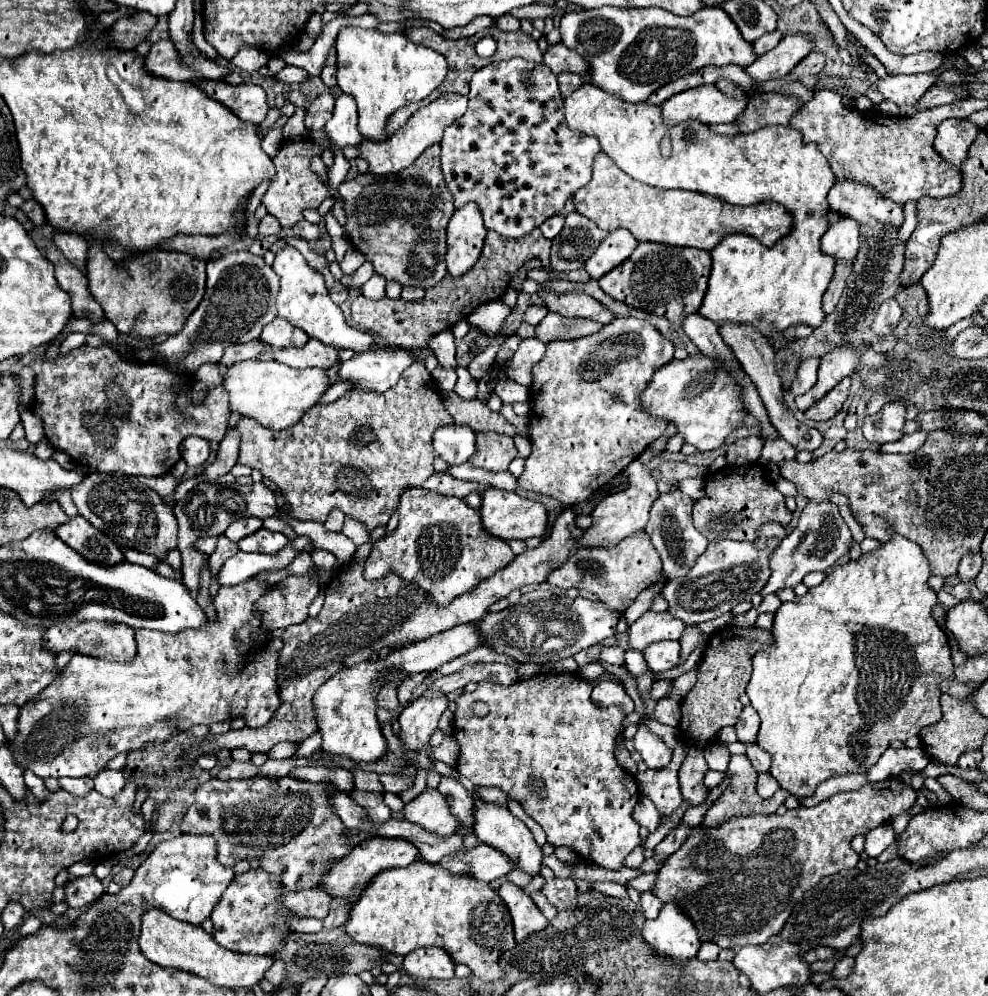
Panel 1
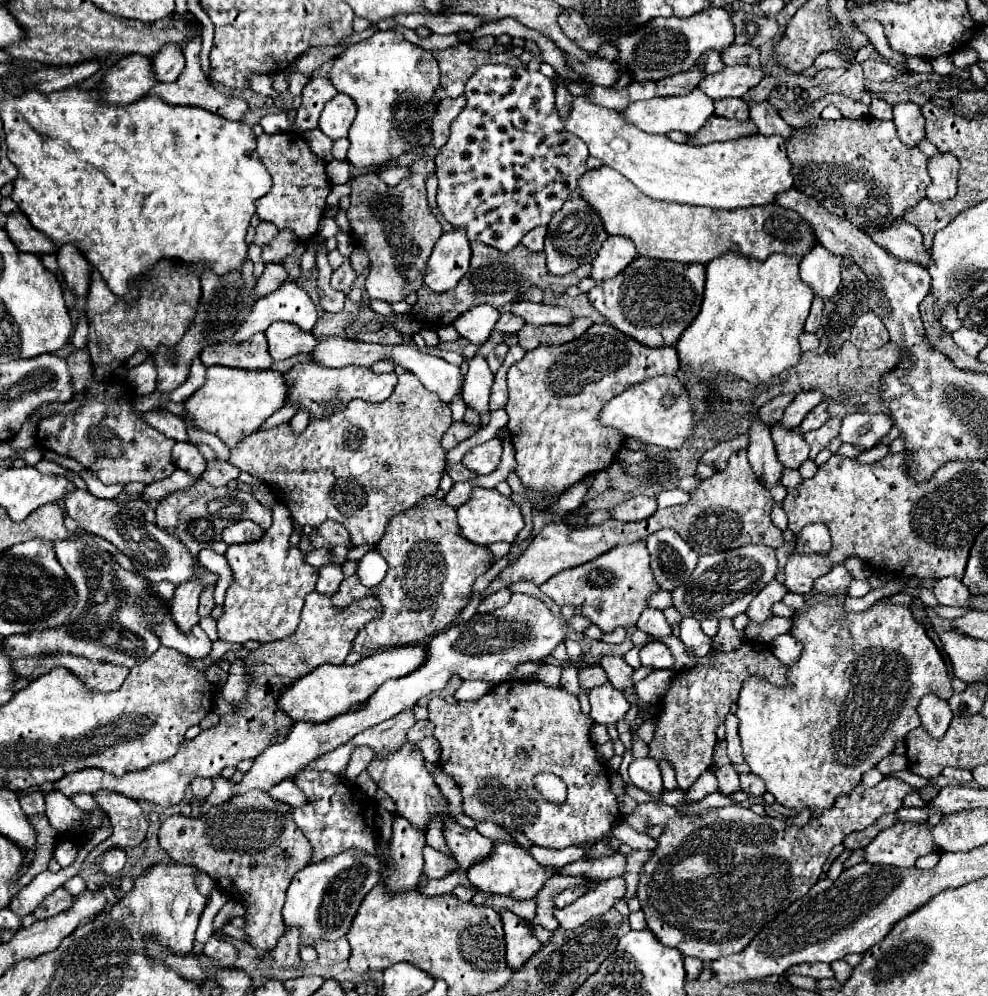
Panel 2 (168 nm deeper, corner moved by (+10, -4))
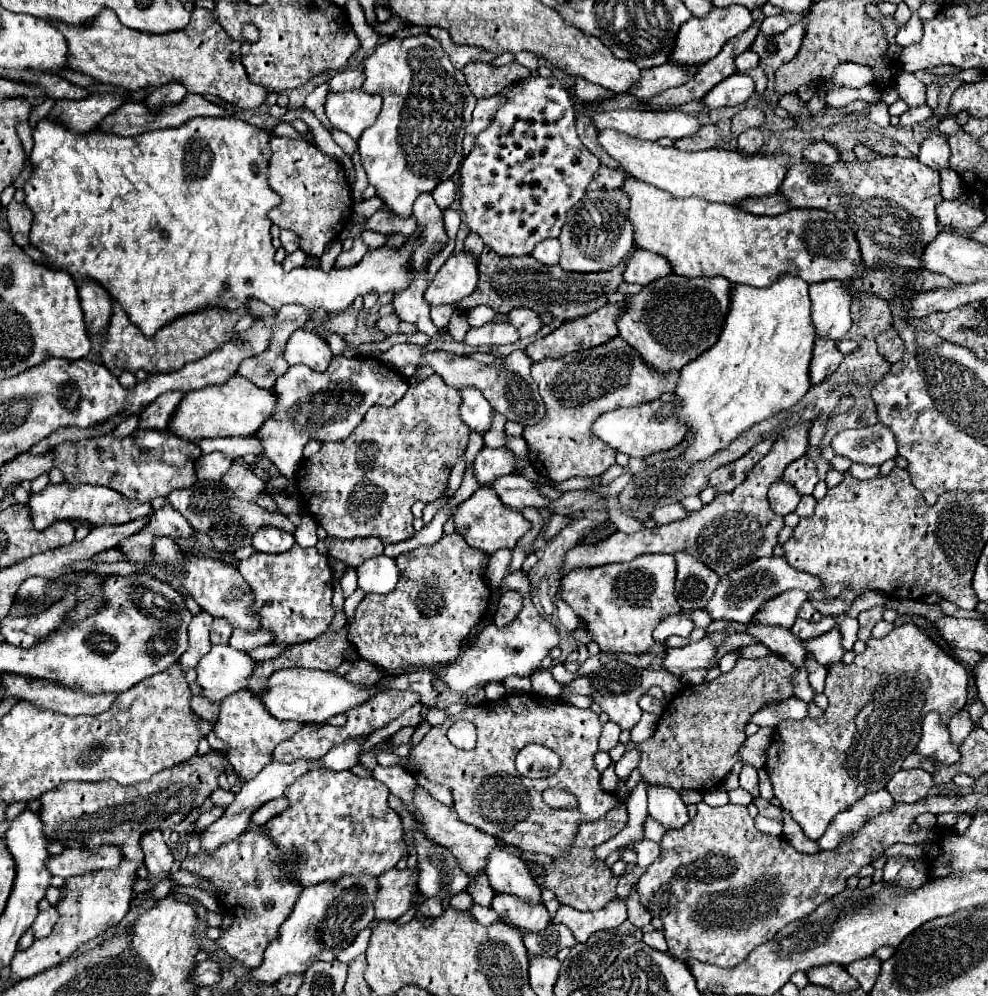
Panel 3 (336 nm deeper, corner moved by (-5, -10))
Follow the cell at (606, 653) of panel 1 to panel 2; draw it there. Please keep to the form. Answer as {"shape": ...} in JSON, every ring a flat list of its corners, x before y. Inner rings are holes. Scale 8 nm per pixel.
{"shape":[[604,657,604,659,600,659,600,665,602,665,602,669,606,671,608,681,610,681,616,689,626,691,626,689,634,687,634,683,632,683,632,673,634,673,634,669,632,669,622,657]]}

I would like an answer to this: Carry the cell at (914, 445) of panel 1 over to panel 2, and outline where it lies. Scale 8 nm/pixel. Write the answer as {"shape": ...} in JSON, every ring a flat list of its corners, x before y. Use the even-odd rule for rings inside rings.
{"shape":[[876,445,876,447,872,447,872,449,864,451,864,453,860,453,856,461,858,461,858,463,876,463,876,461,880,461,880,459,886,457,886,455,888,455,888,447]]}

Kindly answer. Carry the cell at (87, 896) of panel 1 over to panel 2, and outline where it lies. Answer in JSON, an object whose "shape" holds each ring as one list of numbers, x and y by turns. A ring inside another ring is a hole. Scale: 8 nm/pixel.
{"shape":[[58,887,56,891,52,891,42,899,42,903,34,909,32,915,36,919,48,919,62,913,64,909,70,909,70,905,72,905,72,895,64,887]]}

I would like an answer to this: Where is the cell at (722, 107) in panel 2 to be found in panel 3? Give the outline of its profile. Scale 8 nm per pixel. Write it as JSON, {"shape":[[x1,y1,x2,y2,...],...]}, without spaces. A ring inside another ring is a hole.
{"shape":[[751,127,749,131,743,131,737,141,739,141,739,151,743,155,753,155,763,145,763,131,759,127]]}

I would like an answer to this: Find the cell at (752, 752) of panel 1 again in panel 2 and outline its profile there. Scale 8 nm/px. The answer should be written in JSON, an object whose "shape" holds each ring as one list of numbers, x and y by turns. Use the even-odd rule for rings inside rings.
{"shape":[[742,773,740,775,740,789,750,795,750,797,762,797,764,789,764,781,760,781,760,777,752,775,752,773]]}

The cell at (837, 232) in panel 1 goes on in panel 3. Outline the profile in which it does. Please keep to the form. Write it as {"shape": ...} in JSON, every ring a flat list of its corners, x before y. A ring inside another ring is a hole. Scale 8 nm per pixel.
{"shape":[[827,281,815,283,809,287,813,325,817,335,831,337,833,341,841,339,851,327,851,295,849,283]]}

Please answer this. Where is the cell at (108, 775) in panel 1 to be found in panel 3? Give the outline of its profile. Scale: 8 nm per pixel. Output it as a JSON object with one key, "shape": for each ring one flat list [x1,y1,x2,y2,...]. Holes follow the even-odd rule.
{"shape":[[159,829,149,831,147,835,143,835,141,839,141,849,145,853,145,867,153,877,159,875,167,875,173,863,173,855,169,851,169,847,163,841,163,835]]}

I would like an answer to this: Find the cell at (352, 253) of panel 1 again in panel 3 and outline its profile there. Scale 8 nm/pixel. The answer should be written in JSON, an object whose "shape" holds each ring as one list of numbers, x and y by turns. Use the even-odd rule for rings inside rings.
{"shape":[[357,237,355,243,353,243,353,249,351,249,351,251,343,251,343,253,337,257,335,267,337,267,337,269,341,269,341,267,353,267,353,265,357,265,357,263,363,259,365,253,367,253,367,247,365,247,363,241]]}

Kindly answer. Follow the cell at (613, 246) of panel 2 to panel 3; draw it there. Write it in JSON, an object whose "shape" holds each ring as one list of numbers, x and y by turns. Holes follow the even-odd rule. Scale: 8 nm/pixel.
{"shape":[[635,247,627,259,623,279,625,279,625,283,645,285,645,283,651,283,669,273,671,273,671,267,661,255,641,249,641,247]]}

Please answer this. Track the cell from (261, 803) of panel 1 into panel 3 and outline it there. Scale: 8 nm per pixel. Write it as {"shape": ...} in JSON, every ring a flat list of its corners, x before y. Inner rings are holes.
{"shape":[[265,825,241,833,239,839,225,843,211,855,199,851,197,855,187,855,181,861,181,869,187,869,189,873,207,877,211,881,213,897,229,915,235,917,235,923,225,929,221,939,217,939,217,945,251,969,259,967,267,943,279,935,283,919,291,915,291,907,303,891,303,887,299,887,299,881,293,879,293,873,287,873,283,861,297,863,299,853,279,851,279,847,275,847,275,843,271,843,271,837,265,833]]}

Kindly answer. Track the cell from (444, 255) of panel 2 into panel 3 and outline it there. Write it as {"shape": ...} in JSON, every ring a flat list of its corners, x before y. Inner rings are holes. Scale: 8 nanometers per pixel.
{"shape":[[451,253,425,291,429,305,455,305,477,287,477,259,467,253]]}

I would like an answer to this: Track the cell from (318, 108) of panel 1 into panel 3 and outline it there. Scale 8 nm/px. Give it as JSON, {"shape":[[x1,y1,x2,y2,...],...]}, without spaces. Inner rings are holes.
{"shape":[[345,69,345,71,337,71,331,79,329,79,329,93,335,91,353,91,359,89,363,85,365,77,363,71,355,71,355,69]]}

